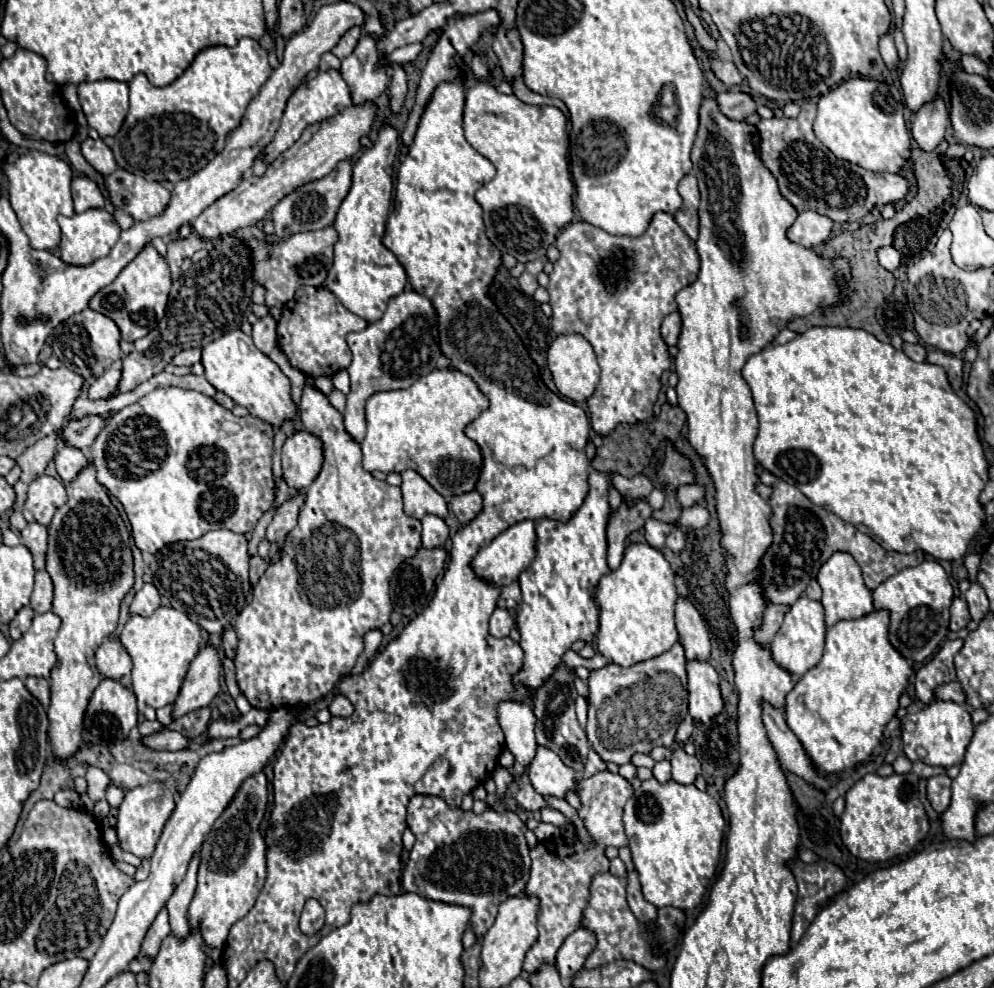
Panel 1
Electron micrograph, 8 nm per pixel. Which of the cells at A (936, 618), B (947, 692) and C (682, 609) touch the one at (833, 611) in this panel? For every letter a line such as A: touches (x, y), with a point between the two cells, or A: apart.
A: touches (872, 600)
B: apart
C: apart

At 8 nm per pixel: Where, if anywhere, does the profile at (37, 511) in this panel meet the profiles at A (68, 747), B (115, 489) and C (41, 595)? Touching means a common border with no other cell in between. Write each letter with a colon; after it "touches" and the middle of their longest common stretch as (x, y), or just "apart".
A: touches (67, 496)
B: apart
C: apart

